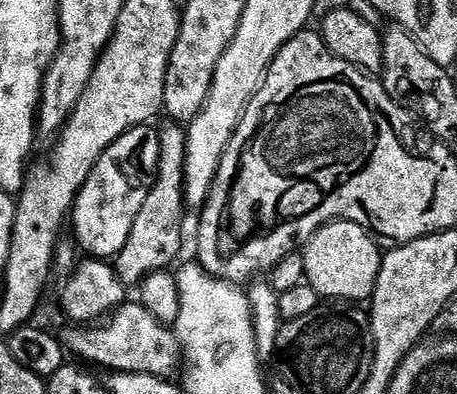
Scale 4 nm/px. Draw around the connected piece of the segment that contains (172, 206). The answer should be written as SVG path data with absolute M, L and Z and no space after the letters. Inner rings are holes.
M176 122L160 125L159 166L153 179L151 190L147 194L139 214L135 217L135 226L131 226L131 235L127 246L119 250L115 258L117 276L126 286L140 285L151 274L164 272L169 263L181 252L181 231L185 228L185 154L187 152L186 129Z

